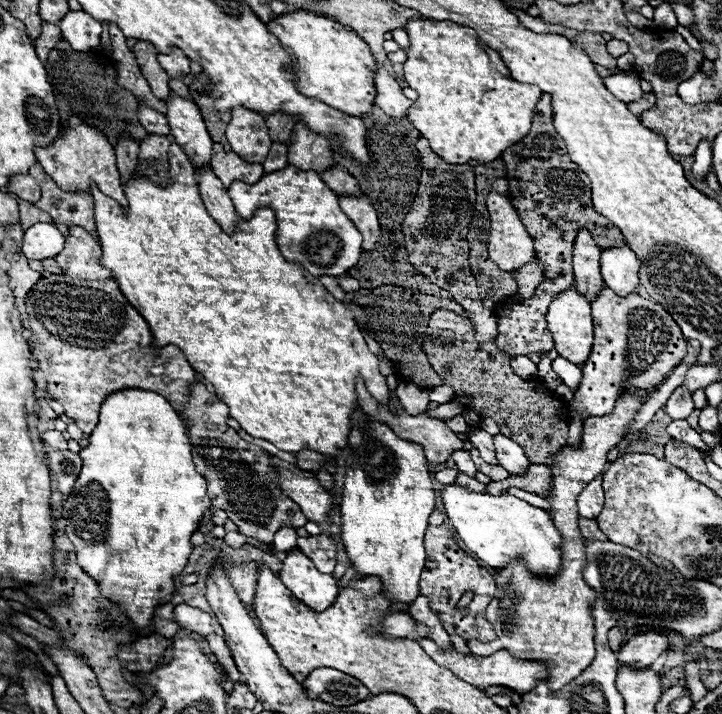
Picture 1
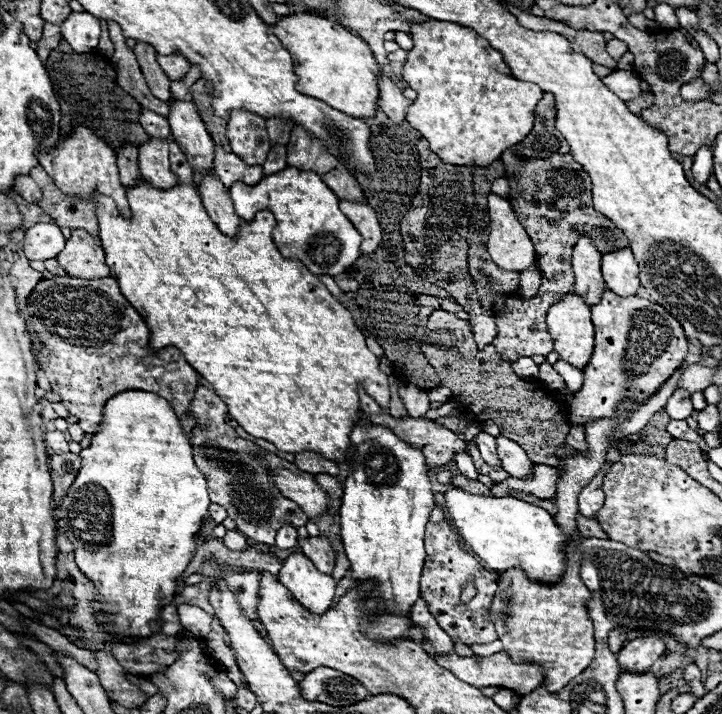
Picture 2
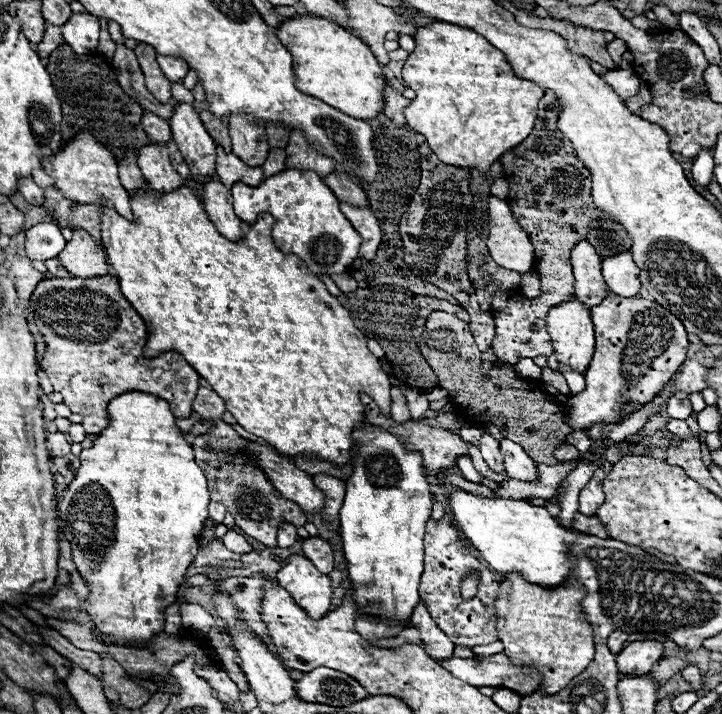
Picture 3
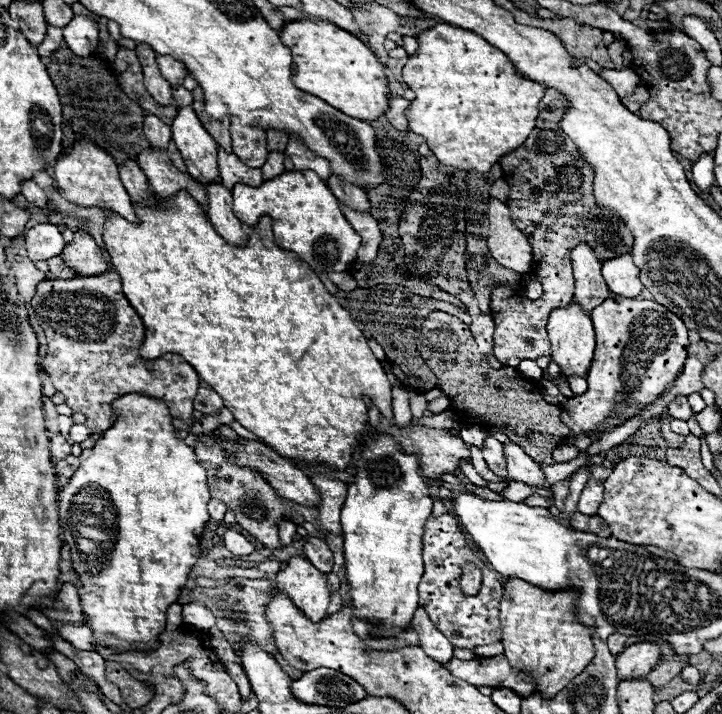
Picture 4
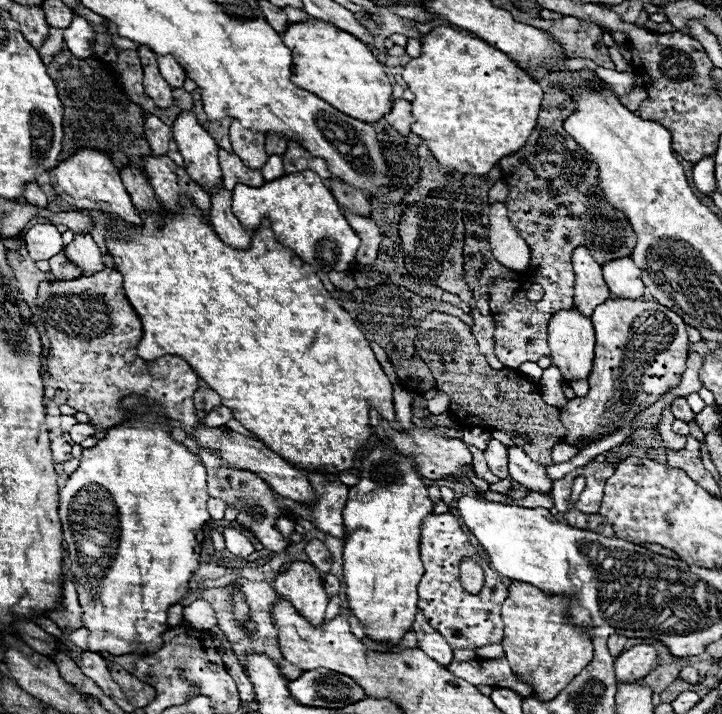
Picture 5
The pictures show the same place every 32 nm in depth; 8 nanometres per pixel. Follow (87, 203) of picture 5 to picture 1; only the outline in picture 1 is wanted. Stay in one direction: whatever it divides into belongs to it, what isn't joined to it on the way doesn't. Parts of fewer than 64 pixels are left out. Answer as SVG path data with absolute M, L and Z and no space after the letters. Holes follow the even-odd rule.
M70 120L68 128L62 130L62 134L64 138L58 136L58 140L48 148L36 148L34 152L44 172L48 172L48 176L52 176L52 180L60 184L64 192L90 192L92 184L96 184L102 194L114 198L124 210L128 210L124 186L120 182L120 174L116 168L114 148L108 144L106 136L94 128L80 124L80 120Z

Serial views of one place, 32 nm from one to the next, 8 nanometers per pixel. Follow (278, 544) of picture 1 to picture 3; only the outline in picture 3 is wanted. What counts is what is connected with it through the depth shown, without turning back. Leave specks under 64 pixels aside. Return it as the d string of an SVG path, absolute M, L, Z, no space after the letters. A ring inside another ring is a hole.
M282 524L280 526L280 530L278 530L278 546L280 548L288 548L288 546L292 546L294 542L296 542L296 526L292 526L292 524Z

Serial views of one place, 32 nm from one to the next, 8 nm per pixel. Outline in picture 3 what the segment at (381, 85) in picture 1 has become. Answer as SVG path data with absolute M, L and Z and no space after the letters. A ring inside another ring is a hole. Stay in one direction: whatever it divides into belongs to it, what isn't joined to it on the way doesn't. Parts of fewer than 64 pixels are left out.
M386 84L386 108L384 108L384 114L392 120L394 126L398 128L404 128L406 126L406 118L404 118L404 110L406 106L410 104L408 98L404 98L402 94L398 94L390 84Z

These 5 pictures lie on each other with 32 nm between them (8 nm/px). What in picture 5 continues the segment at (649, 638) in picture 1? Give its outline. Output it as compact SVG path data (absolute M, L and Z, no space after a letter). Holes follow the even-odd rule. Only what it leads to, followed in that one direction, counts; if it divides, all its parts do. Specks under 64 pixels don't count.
M634 646L622 652L614 662L618 684L632 684L650 674L656 666L656 650L652 646Z

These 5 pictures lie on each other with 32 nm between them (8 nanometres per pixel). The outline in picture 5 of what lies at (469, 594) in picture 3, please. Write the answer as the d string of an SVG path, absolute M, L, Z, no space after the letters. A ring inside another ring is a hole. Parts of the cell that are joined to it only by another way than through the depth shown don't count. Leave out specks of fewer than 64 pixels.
M464 558L460 562L460 582L470 594L478 594L484 586L484 570L472 558Z

